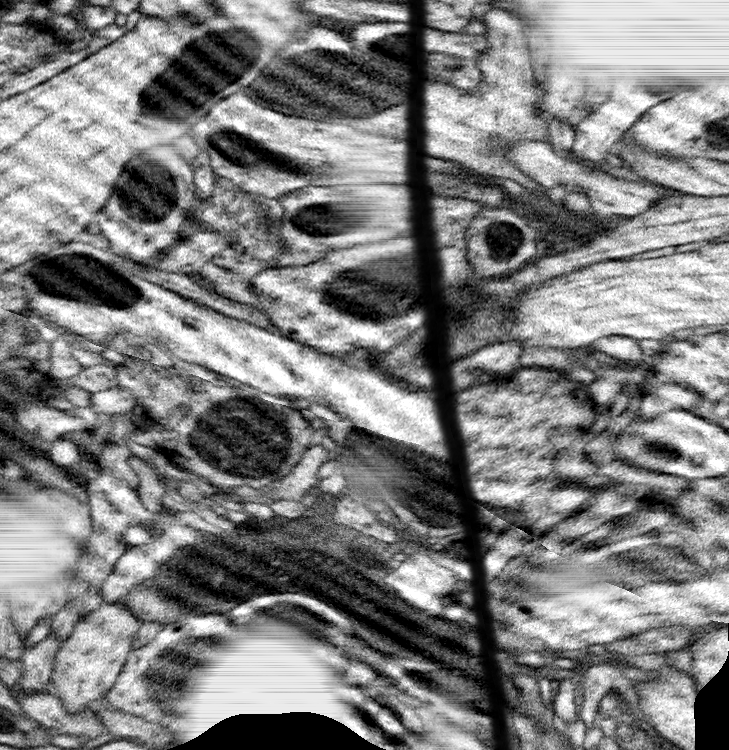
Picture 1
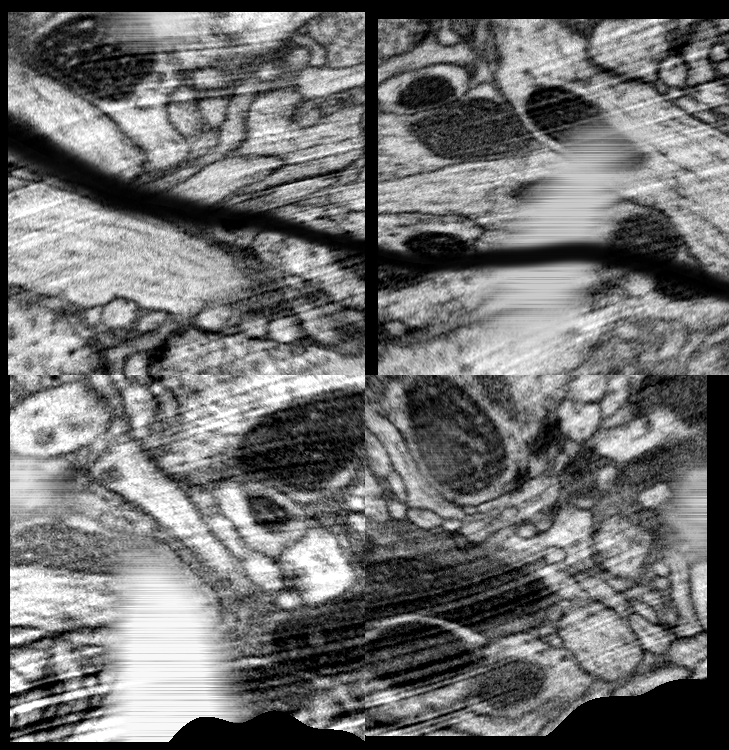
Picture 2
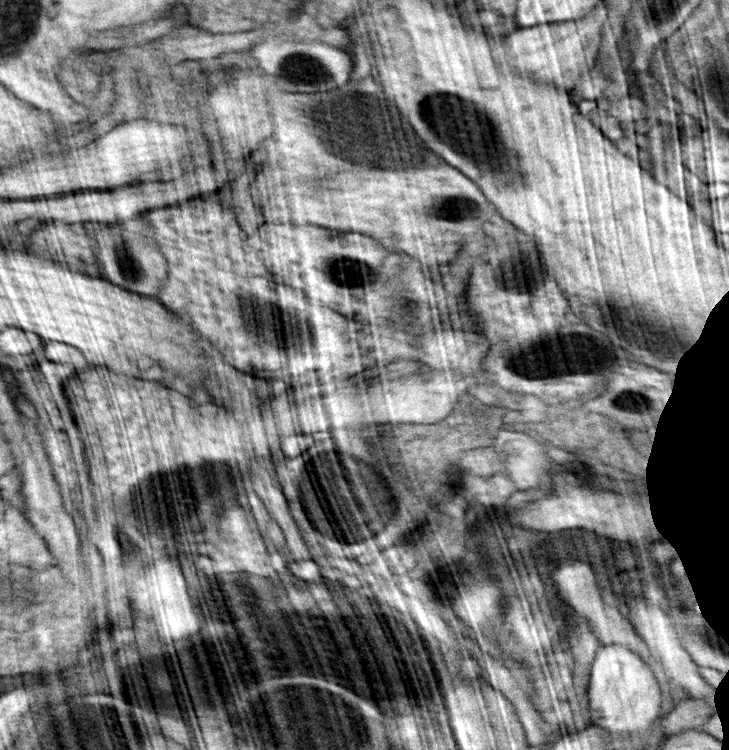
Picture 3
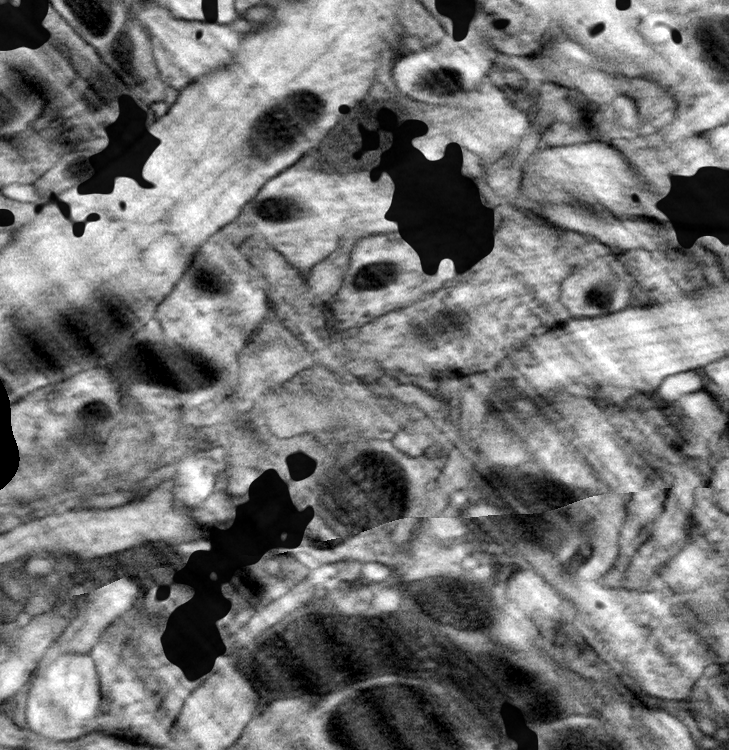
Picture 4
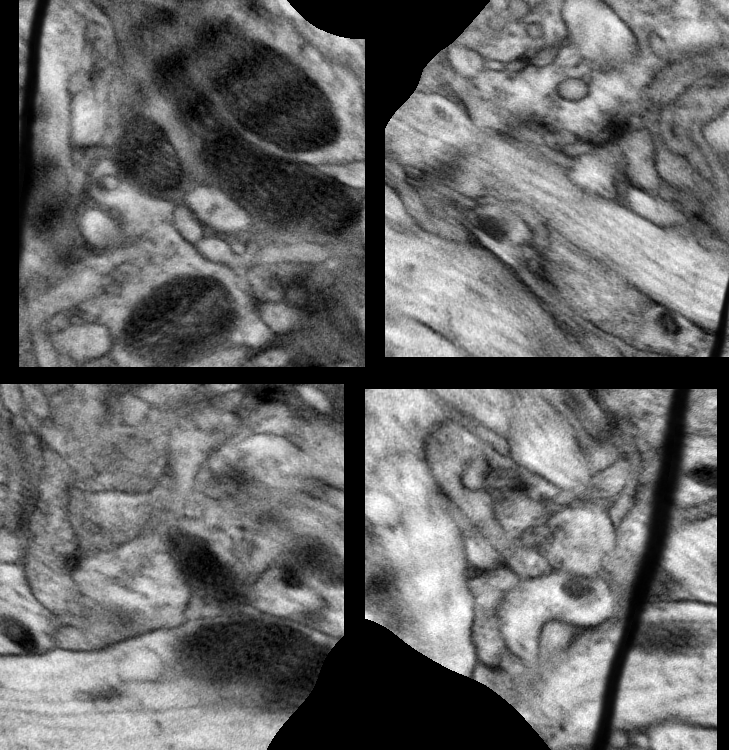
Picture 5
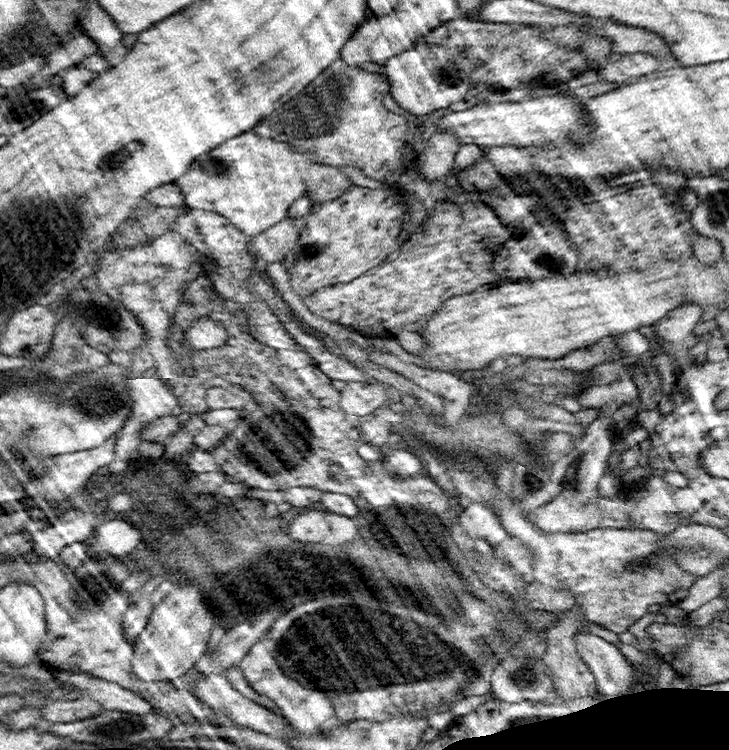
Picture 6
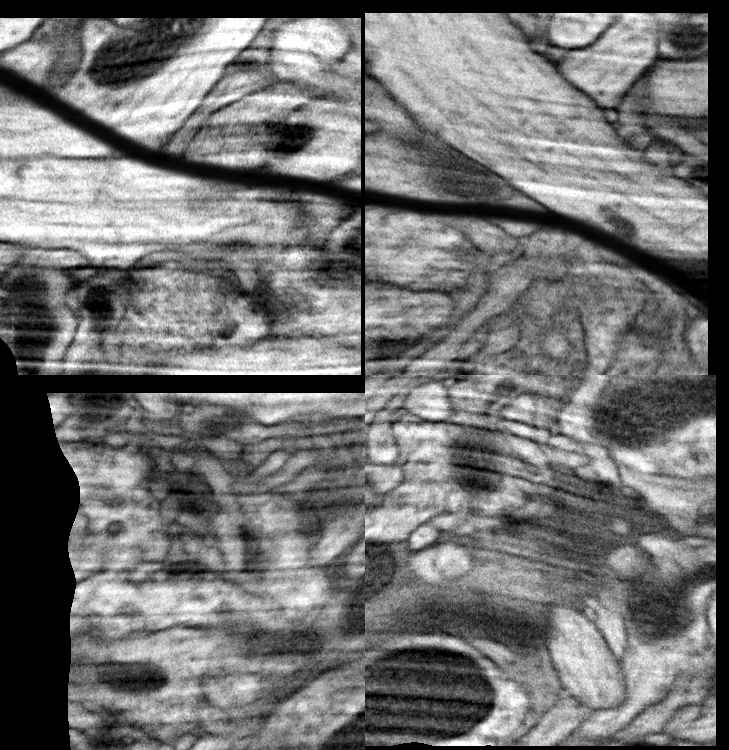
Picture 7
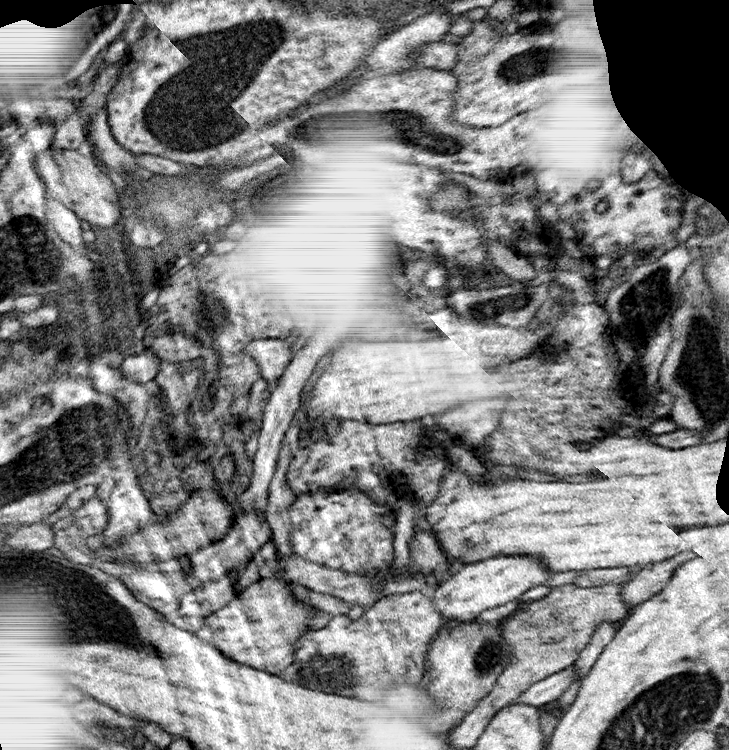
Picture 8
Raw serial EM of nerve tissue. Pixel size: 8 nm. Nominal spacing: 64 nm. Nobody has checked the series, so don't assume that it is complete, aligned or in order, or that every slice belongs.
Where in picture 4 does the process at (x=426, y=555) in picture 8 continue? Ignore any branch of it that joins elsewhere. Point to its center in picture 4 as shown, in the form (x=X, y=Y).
(x=503, y=177)

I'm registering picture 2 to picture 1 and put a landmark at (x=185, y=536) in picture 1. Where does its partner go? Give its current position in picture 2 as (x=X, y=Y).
(x=515, y=558)

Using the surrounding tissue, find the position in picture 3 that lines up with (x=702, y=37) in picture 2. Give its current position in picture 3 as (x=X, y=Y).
(x=623, y=49)

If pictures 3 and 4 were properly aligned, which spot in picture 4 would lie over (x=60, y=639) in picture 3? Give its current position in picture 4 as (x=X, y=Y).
(x=625, y=663)

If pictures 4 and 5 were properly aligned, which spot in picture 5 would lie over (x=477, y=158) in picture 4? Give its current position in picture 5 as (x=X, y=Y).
(x=611, y=509)

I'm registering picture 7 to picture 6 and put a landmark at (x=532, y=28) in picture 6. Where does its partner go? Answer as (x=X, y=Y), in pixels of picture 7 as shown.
(x=213, y=118)

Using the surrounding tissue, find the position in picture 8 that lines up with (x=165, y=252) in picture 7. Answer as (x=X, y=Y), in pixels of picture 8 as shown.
(x=586, y=482)

